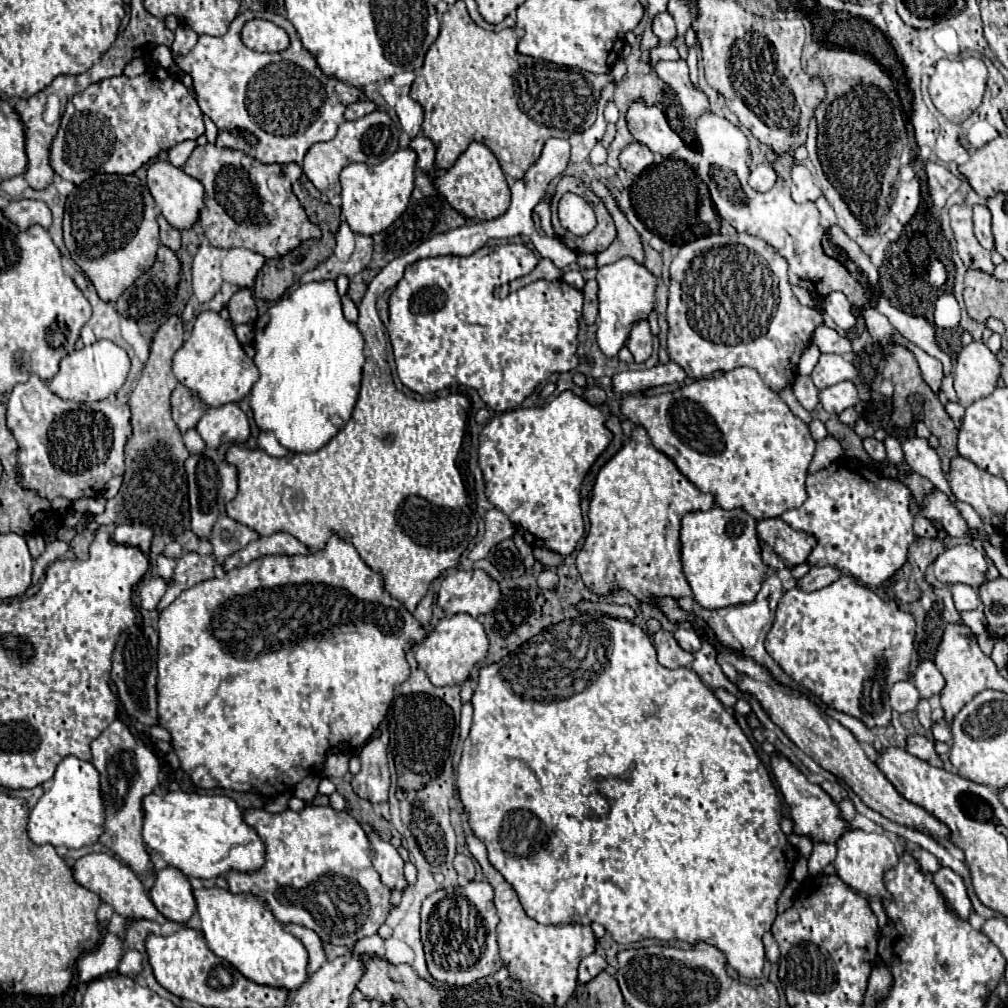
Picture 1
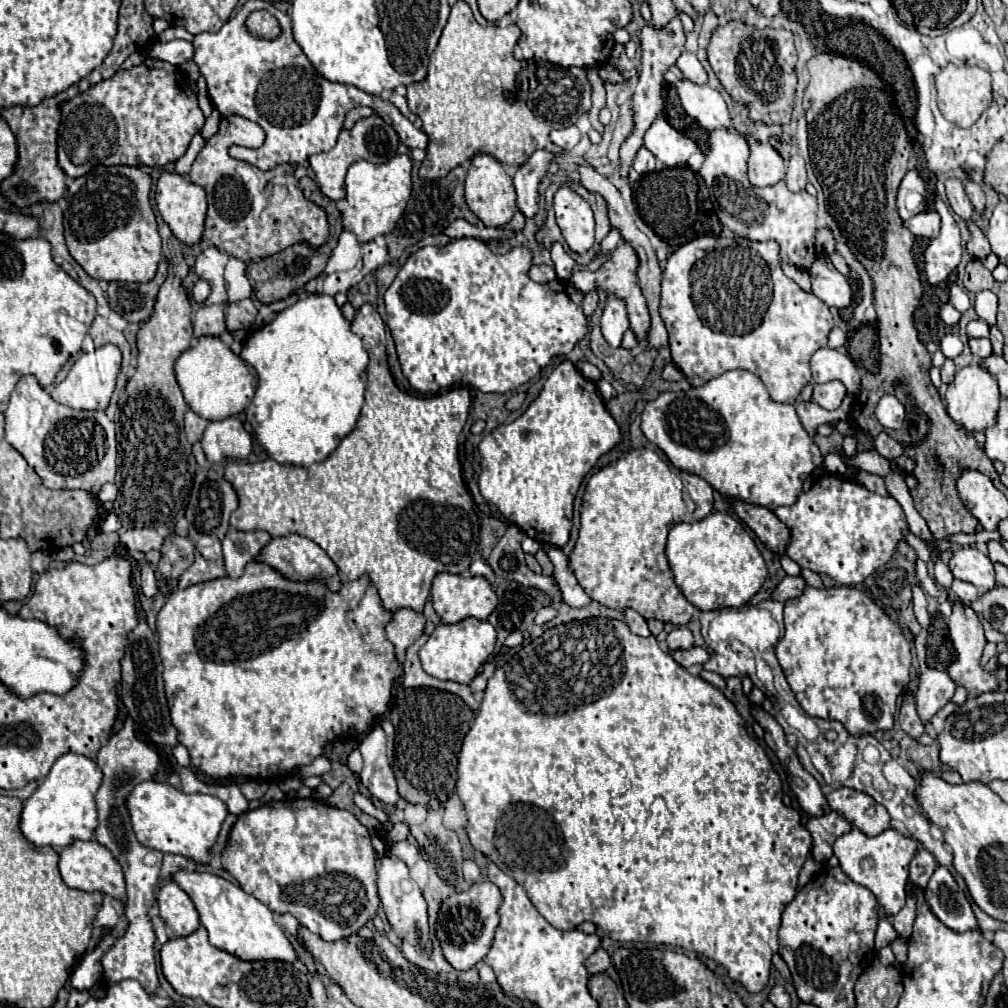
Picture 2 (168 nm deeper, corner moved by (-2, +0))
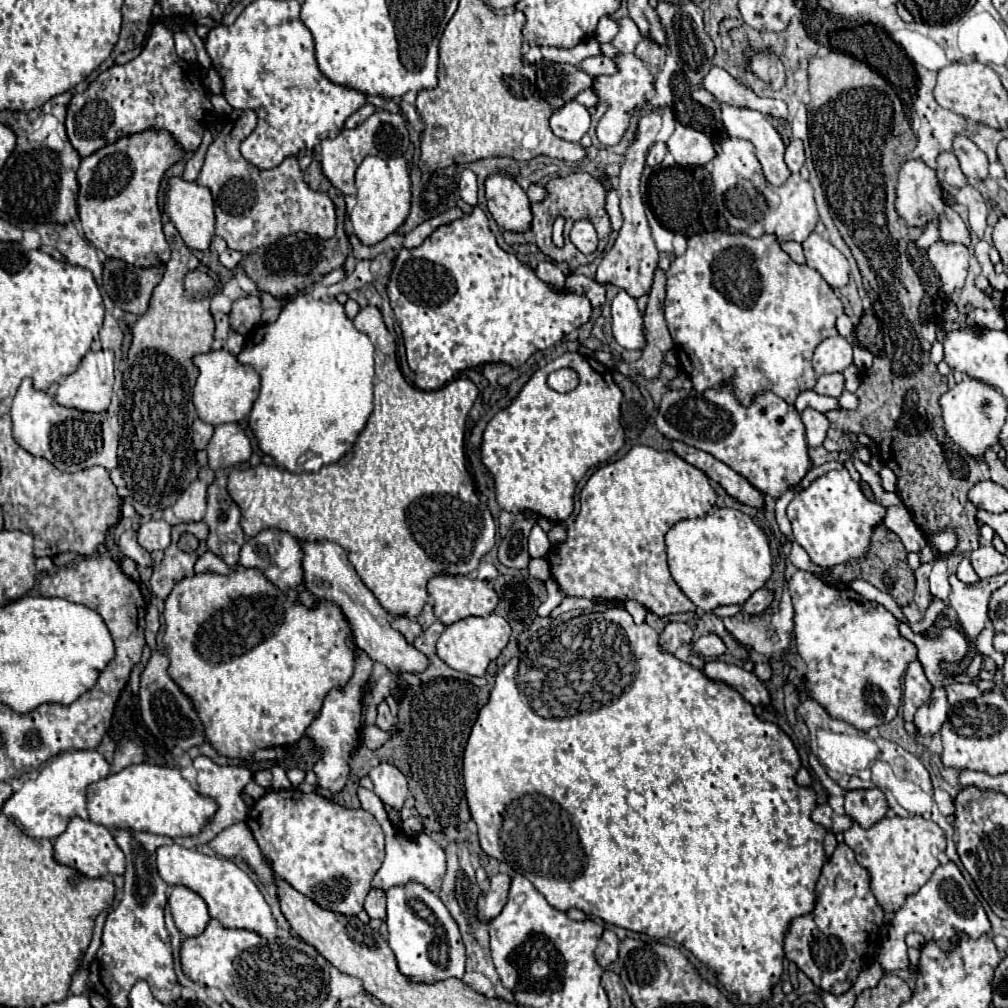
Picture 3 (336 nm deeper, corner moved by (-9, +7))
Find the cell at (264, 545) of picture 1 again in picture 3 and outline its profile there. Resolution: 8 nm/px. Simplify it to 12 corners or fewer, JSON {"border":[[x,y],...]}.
{"border":[[303,542],[305,584],[339,606],[357,646],[395,674],[429,658],[389,616],[335,542]]}

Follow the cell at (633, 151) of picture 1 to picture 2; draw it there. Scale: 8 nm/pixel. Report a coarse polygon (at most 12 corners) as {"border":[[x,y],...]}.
{"border":[[640,147],[632,167],[636,173],[654,171],[654,155]]}

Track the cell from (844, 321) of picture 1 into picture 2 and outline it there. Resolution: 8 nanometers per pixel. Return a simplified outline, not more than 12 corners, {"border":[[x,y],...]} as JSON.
{"border":[[828,257],[808,271],[812,293],[828,307],[848,309],[852,289]]}

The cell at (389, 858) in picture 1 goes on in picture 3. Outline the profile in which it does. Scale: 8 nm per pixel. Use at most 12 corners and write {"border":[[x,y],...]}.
{"border":[[417,882],[387,890],[387,942],[411,982],[463,978],[459,926]]}

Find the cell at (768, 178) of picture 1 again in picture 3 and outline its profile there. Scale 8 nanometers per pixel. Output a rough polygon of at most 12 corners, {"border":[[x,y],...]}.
{"border":[[721,104],[729,136],[749,140],[773,186],[791,176],[785,144],[761,112]]}

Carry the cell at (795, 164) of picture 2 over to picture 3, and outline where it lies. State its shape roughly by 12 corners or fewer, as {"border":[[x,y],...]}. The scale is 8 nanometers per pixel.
{"border":[[791,140],[785,162],[793,174],[805,164],[803,142]]}

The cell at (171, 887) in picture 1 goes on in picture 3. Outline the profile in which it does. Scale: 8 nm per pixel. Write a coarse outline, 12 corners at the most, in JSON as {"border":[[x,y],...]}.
{"border":[[175,886],[169,908],[185,938],[209,922],[207,904],[185,886]]}

